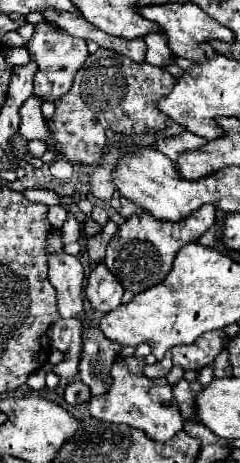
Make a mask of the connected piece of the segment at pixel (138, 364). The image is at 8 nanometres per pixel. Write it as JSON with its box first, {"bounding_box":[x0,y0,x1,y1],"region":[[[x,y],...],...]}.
{"bounding_box":[87,357,185,443],"region":[[[119,357],[111,369],[113,385],[109,393],[101,397],[91,397],[87,409],[95,419],[109,421],[109,423],[125,423],[129,427],[145,431],[145,435],[149,435],[149,439],[157,443],[167,443],[173,435],[177,435],[183,429],[185,421],[179,413],[179,407],[173,399],[173,391],[167,379],[147,379],[143,375],[143,367],[145,367],[143,359]]]}

